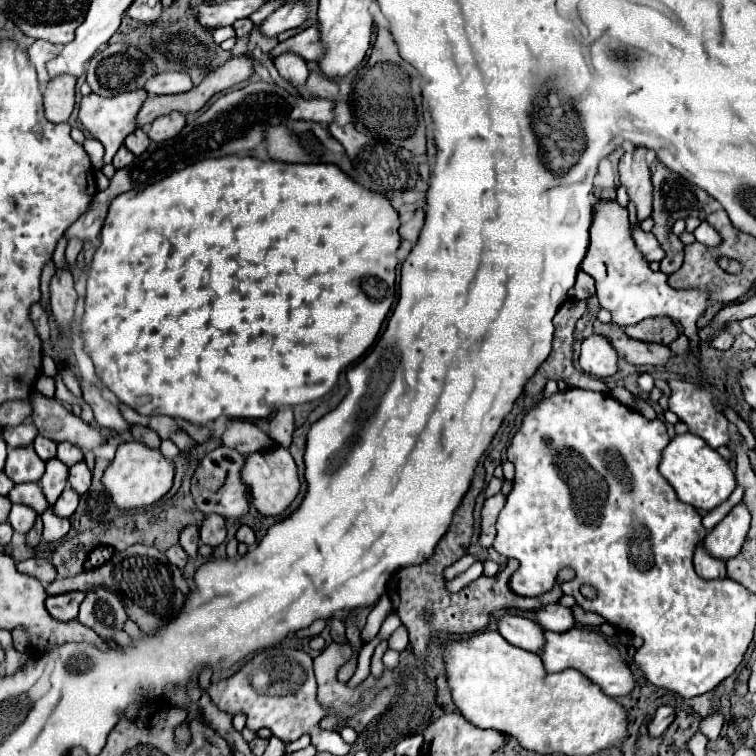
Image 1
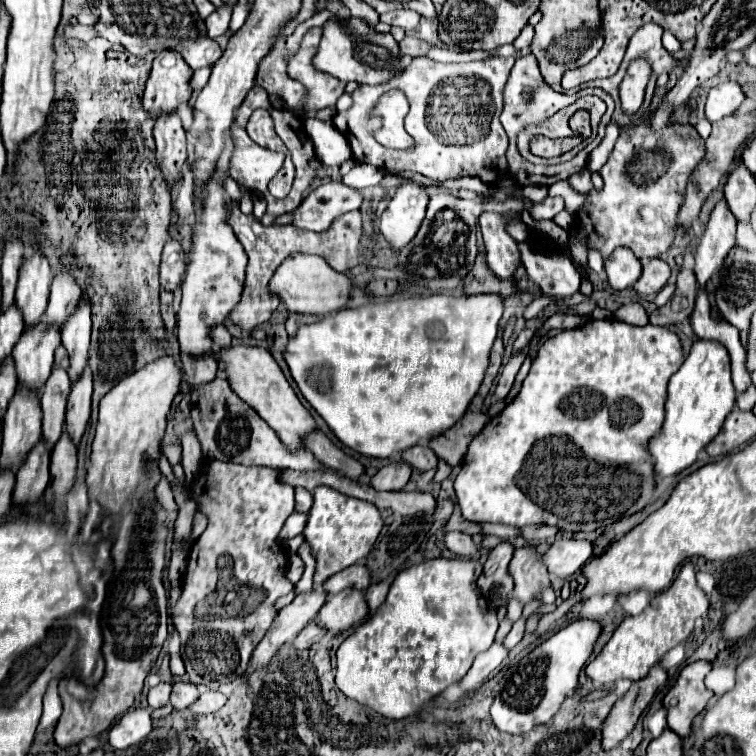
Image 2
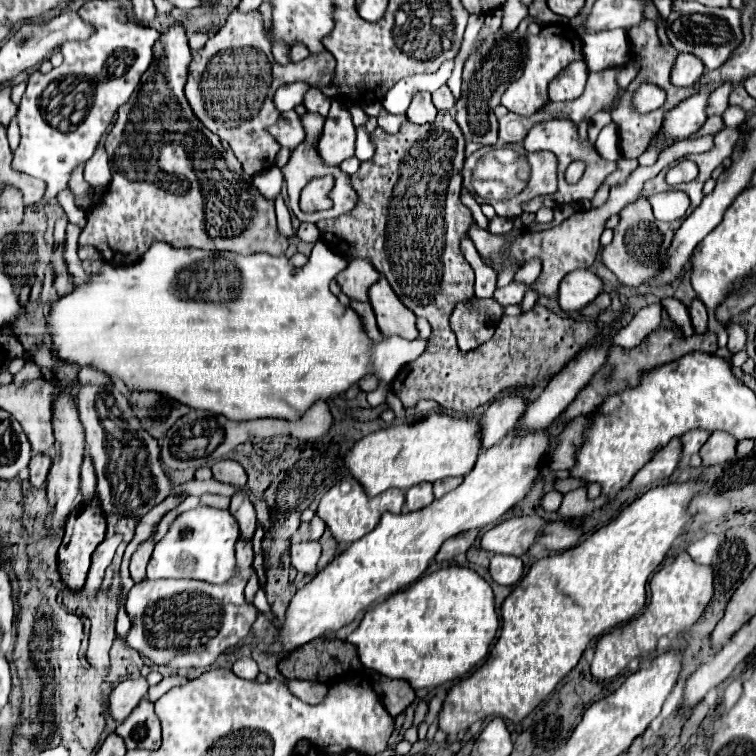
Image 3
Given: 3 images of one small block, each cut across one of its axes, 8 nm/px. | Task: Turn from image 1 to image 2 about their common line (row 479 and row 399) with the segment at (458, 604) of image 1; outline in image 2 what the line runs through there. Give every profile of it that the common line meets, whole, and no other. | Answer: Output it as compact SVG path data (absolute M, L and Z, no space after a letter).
M498 338L494 342L492 354L490 354L490 366L486 370L484 382L482 382L476 398L470 402L466 414L448 432L430 440L430 448L436 452L436 456L450 466L456 466L462 462L462 458L468 450L468 444L490 422L490 416L482 414L482 404L484 404L484 398L488 396L488 390L490 390L490 386L498 374L498 368L502 364L502 354L504 354L504 346L502 346L502 338Z

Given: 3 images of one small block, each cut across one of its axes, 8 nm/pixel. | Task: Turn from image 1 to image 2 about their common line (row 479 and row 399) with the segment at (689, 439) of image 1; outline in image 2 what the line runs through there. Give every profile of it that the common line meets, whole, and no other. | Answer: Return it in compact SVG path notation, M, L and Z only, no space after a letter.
M714 340L694 342L682 368L670 378L668 396L664 402L664 424L660 432L650 438L648 452L654 464L654 482L674 476L692 466L700 454L720 432L726 416L734 408L734 386L730 378L728 350Z

